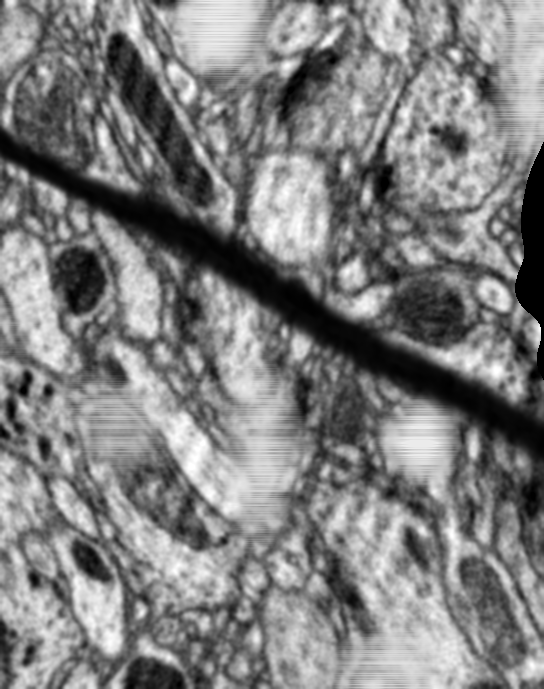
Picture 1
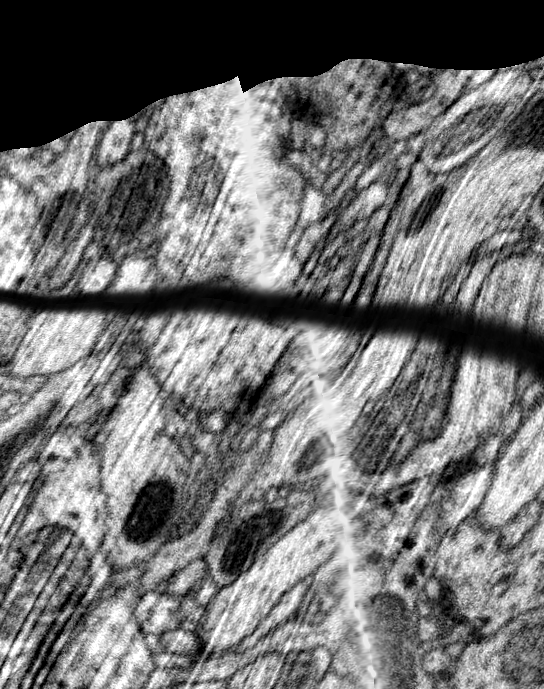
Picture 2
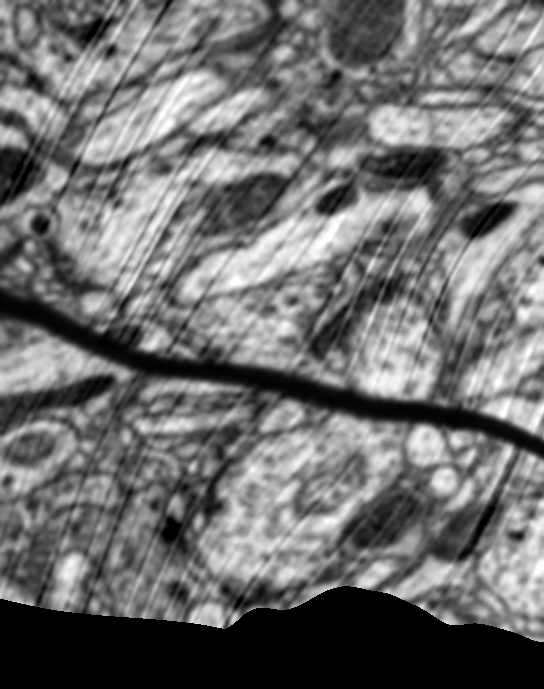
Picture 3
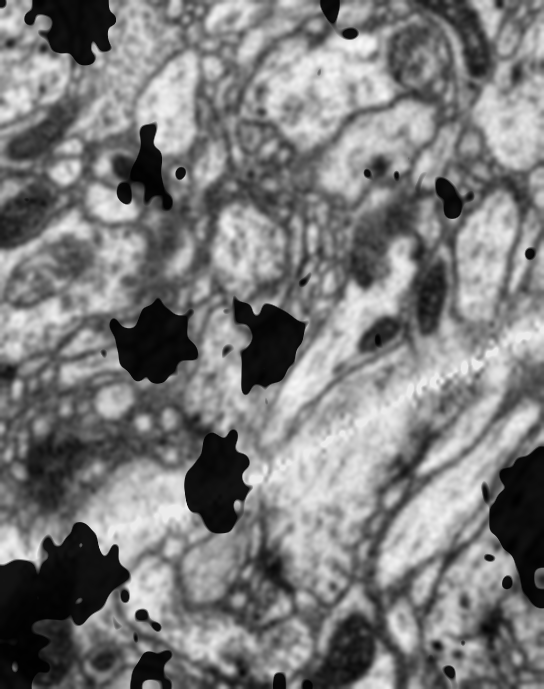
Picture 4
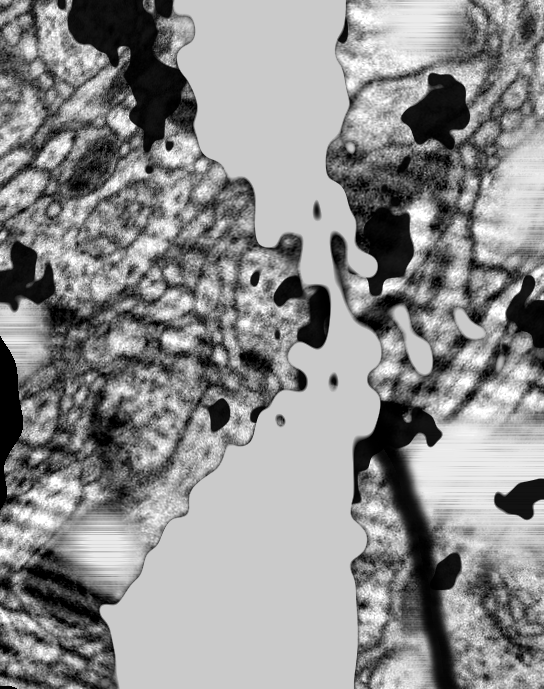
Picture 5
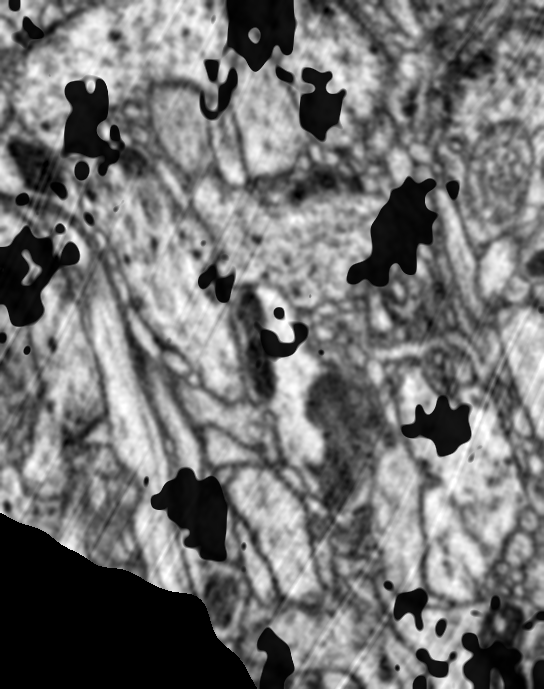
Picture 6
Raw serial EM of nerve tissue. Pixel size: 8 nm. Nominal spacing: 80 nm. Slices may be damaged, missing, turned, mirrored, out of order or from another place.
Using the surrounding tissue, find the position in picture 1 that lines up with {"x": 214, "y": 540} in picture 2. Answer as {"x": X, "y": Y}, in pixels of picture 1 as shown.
{"x": 97, "y": 248}

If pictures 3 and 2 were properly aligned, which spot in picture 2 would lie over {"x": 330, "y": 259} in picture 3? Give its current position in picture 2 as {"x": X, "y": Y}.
{"x": 293, "y": 404}

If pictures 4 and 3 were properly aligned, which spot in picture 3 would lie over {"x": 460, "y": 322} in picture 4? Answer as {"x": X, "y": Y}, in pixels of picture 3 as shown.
{"x": 384, "y": 133}

